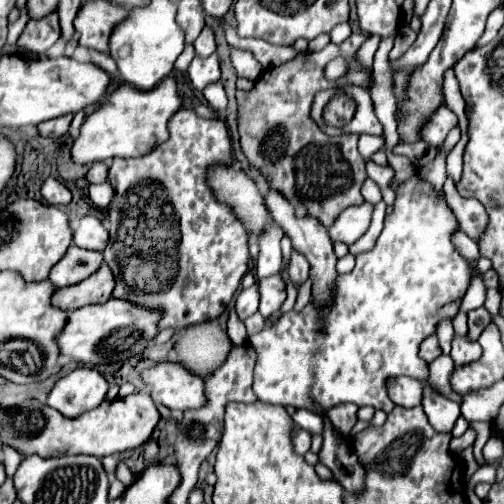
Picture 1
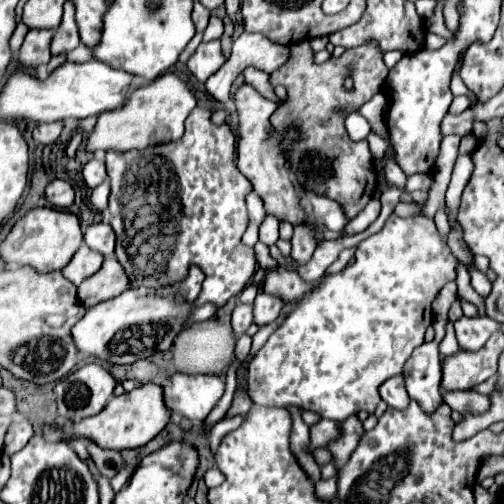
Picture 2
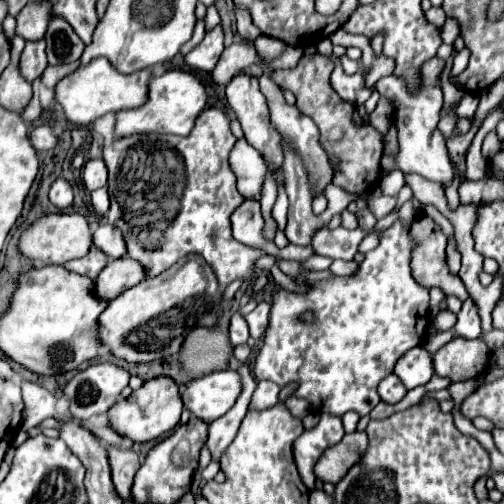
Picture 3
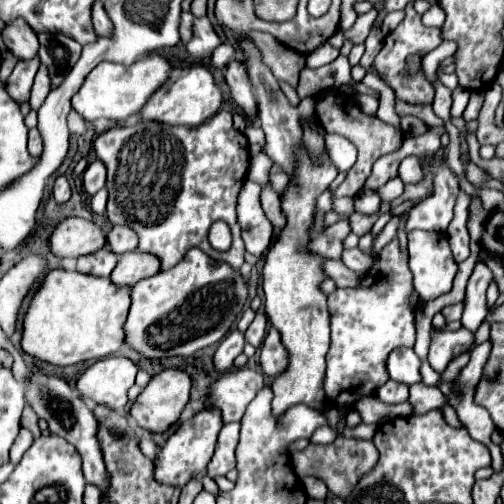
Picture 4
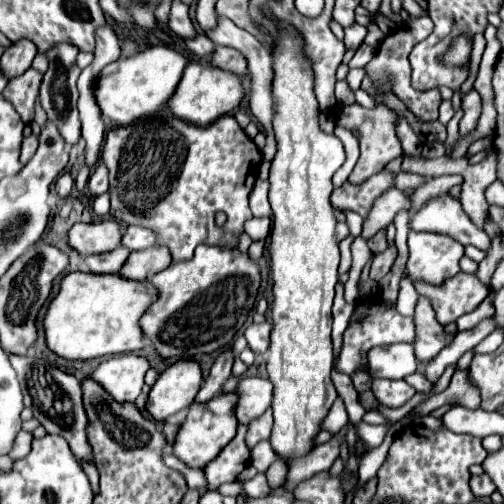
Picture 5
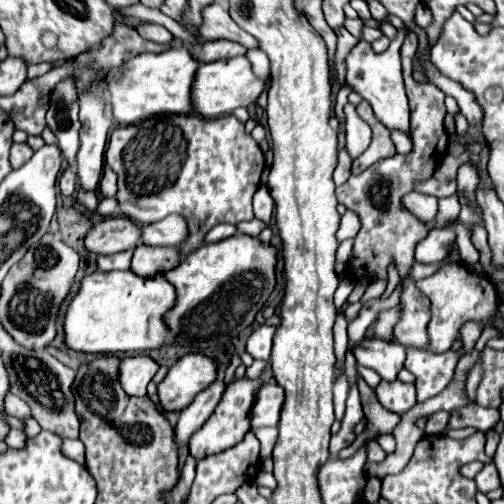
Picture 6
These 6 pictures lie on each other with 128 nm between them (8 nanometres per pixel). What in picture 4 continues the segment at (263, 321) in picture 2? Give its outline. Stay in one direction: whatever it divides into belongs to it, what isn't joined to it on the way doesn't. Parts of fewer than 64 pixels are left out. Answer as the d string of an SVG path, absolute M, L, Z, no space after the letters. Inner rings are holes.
M258 312L256 318L254 318L254 322L248 326L248 330L244 334L246 342L252 344L254 348L260 348L262 342L264 342L264 336L266 336L266 324L268 324L266 314L264 312Z

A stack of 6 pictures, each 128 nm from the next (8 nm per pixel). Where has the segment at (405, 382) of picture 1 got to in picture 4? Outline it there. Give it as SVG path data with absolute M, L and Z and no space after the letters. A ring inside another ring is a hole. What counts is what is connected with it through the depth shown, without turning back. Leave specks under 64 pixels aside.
M388 380L386 384L382 384L376 390L376 396L386 404L400 404L400 402L408 400L408 386L394 382L394 380Z

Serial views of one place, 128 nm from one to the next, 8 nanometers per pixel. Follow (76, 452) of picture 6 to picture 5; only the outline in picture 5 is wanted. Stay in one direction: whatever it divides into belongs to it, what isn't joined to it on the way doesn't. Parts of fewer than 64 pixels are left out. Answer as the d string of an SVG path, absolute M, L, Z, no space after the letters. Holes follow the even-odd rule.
M80 460L80 466L86 472L86 476L90 478L90 484L92 484L94 492L96 492L98 490L98 470L96 470L96 466L90 460Z

